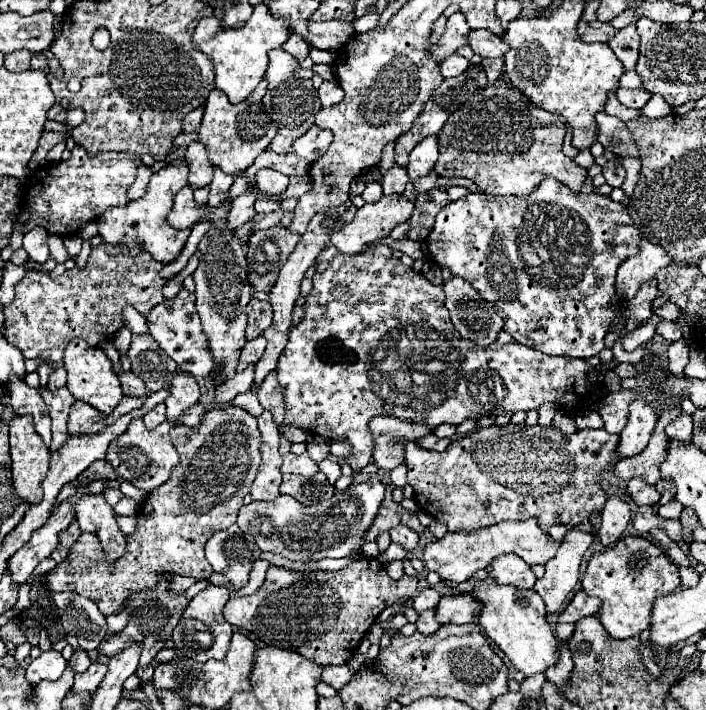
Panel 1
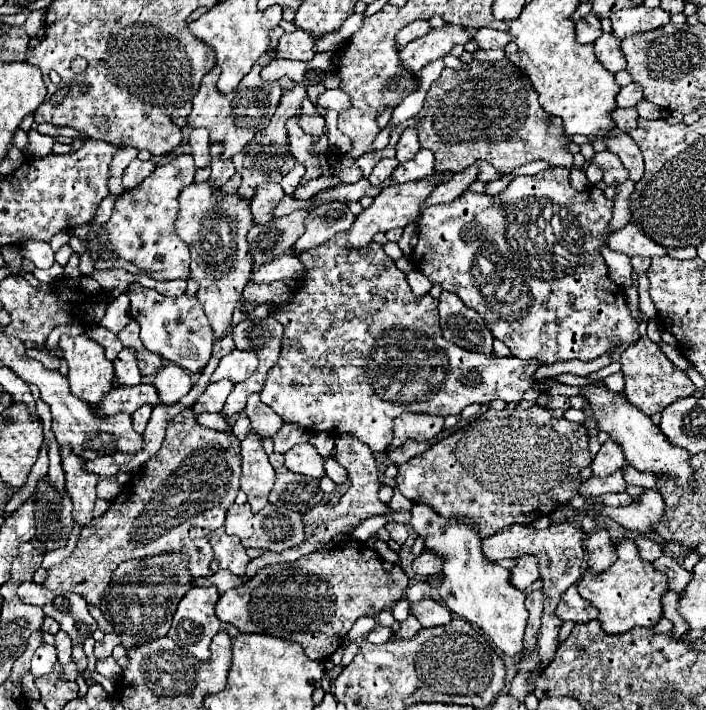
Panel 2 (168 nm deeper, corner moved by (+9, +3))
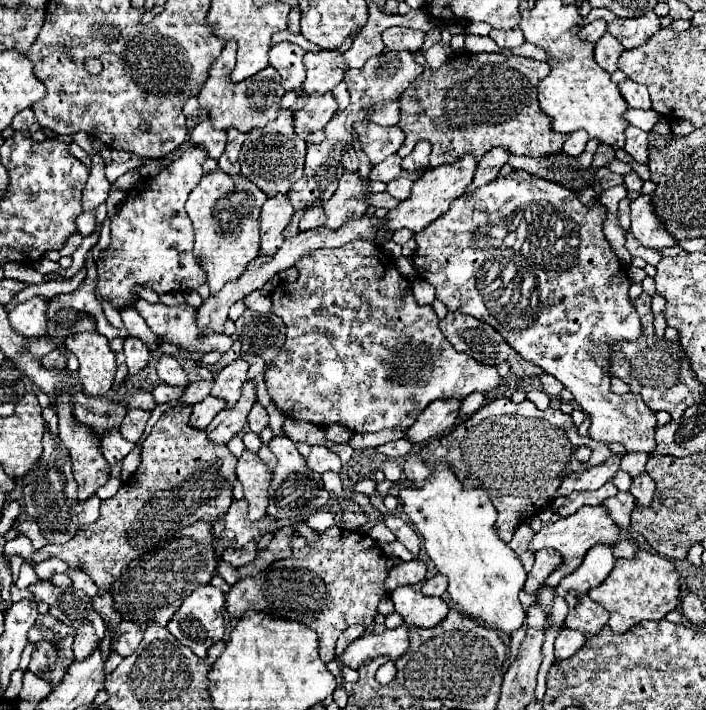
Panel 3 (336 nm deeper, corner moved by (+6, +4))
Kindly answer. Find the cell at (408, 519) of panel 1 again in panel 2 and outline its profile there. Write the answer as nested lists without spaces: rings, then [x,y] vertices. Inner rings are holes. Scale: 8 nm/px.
[[[339,435],[335,439],[335,459],[347,469],[349,473],[349,481],[351,481],[351,487],[349,491],[341,497],[341,501],[335,505],[335,507],[327,507],[325,503],[319,503],[315,505],[309,513],[305,513],[305,523],[307,523],[307,539],[301,543],[301,547],[293,547],[293,549],[287,549],[283,553],[263,553],[259,559],[253,559],[249,565],[247,565],[247,573],[245,577],[253,577],[257,573],[257,569],[269,565],[269,563],[281,563],[281,561],[297,561],[299,557],[307,555],[307,553],[313,553],[313,551],[325,551],[325,545],[331,543],[335,539],[335,535],[349,535],[355,525],[359,525],[361,521],[369,519],[369,517],[375,517],[375,515],[389,515],[391,513],[391,507],[387,503],[381,503],[377,493],[381,489],[381,481],[379,481],[379,471],[377,471],[377,463],[375,463],[375,457],[373,457],[373,451],[359,443],[355,437],[351,435]]]

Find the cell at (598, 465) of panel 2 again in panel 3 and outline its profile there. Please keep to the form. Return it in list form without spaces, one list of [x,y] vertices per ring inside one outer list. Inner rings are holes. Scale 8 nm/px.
[[[610,456],[608,462],[604,462],[600,466],[594,466],[590,470],[586,470],[586,472],[566,476],[566,480],[562,480],[558,492],[554,494],[554,498],[568,496],[568,494],[580,492],[580,490],[598,490],[598,488],[602,488],[618,472],[620,458],[622,456]]]

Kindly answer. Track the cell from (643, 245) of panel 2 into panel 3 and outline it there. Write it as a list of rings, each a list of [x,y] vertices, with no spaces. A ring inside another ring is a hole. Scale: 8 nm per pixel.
[[[640,194],[636,200],[630,202],[630,208],[630,230],[640,244],[644,244],[646,248],[666,248],[676,244],[676,240],[670,238],[670,232],[664,228],[654,212],[652,194]]]

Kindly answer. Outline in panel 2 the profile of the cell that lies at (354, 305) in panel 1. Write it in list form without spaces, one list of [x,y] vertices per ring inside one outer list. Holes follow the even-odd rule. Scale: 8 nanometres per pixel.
[[[337,233],[327,243],[303,253],[299,259],[307,267],[307,273],[301,279],[301,291],[299,291],[299,285],[297,285],[297,289],[293,291],[293,301],[287,303],[283,307],[283,311],[277,315],[277,319],[285,327],[285,335],[283,335],[283,341],[281,341],[281,355],[279,355],[279,361],[267,371],[265,385],[263,385],[263,391],[261,391],[261,401],[265,405],[269,405],[279,417],[283,417],[285,423],[295,423],[295,425],[307,429],[309,433],[317,433],[317,431],[325,431],[329,435],[349,433],[349,435],[357,437],[361,443],[375,449],[375,453],[383,453],[383,449],[387,449],[387,445],[393,439],[393,419],[399,417],[405,411],[409,411],[409,413],[427,413],[427,415],[437,415],[437,417],[459,415],[463,407],[473,405],[473,403],[487,405],[495,399],[501,399],[501,401],[507,401],[507,403],[509,401],[519,403],[523,399],[523,393],[535,385],[535,373],[541,367],[541,363],[535,361],[535,359],[517,359],[513,355],[497,357],[495,353],[489,353],[489,355],[471,353],[471,351],[459,349],[453,343],[449,343],[443,337],[441,327],[439,327],[437,299],[433,299],[429,293],[417,297],[411,291],[409,283],[407,283],[407,275],[395,267],[395,261],[391,261],[385,255],[385,251],[379,243],[373,241],[367,247],[353,249],[353,247],[349,247],[349,243],[345,239],[345,233]]]

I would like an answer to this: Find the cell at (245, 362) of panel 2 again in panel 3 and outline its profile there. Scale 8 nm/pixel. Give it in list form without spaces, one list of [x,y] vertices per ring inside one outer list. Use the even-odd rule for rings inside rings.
[[[242,358],[230,362],[222,372],[216,374],[210,394],[222,398],[226,402],[226,408],[232,408],[240,398],[240,390],[246,382],[246,372],[248,372],[248,362],[244,362]]]

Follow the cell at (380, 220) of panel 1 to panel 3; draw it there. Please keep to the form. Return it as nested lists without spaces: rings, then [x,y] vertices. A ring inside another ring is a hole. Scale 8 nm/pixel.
[[[462,156],[458,162],[454,164],[444,164],[440,168],[432,168],[428,170],[422,178],[418,178],[414,182],[412,188],[412,196],[408,200],[404,200],[396,210],[390,210],[386,216],[386,228],[390,230],[400,230],[400,228],[408,228],[414,234],[424,230],[430,222],[434,222],[436,218],[440,218],[442,214],[446,214],[450,210],[450,202],[456,200],[458,196],[466,194],[466,188],[470,184],[470,180],[474,178],[476,172],[476,158],[474,156]]]

